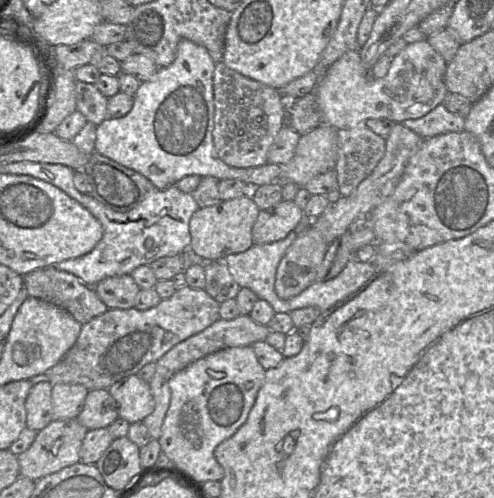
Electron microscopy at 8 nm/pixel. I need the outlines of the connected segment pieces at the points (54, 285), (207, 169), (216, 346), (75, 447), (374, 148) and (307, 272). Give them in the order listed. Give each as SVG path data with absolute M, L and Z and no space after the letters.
M52 266L34 270L23 276L23 280L30 297L52 303L66 310L82 325L108 310L107 305L98 297L94 287L86 285L75 275Z
M187 39L180 40L175 60L167 67L160 67L148 81L141 82L134 94L132 109L121 118L106 118L97 126L95 152L144 175L158 190L175 185L188 175L211 176L218 180L241 180L251 188L281 182L281 165L267 163L258 167L236 168L228 166L218 157L212 134L215 114L213 92L215 66L216 63L205 47Z
M239 315L231 320L224 320L219 318L209 327L203 331L179 342L168 350L157 362L156 370L153 377L149 381L150 389L155 400L155 409L153 412L145 417L142 422L147 427L152 438L159 440L161 436L161 427L164 421L166 412L170 405L171 390L169 387L169 379L181 371L194 361L203 358L209 354L219 350L236 347L252 345L257 341L264 341L270 333L267 325L261 325L250 318L249 315Z
M77 418L51 421L44 429L37 432L32 445L18 455L21 477L38 481L64 467L81 462L80 449L88 430Z
M367 126L337 130L337 173L342 197L349 196L376 168L386 151L386 138L375 134Z
M311 225L298 233L277 268L275 291L279 298L291 299L315 282L328 247Z

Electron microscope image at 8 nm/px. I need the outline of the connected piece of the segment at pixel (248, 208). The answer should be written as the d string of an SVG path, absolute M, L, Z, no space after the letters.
M250 194L198 208L189 222L191 243L186 252L190 252L198 261L213 262L223 261L226 256L248 250L254 244L252 227L259 212Z

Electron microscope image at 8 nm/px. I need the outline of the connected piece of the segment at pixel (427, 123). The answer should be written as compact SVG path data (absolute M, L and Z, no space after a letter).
M441 103L425 116L407 119L402 124L424 139L464 131L465 118L449 112Z

